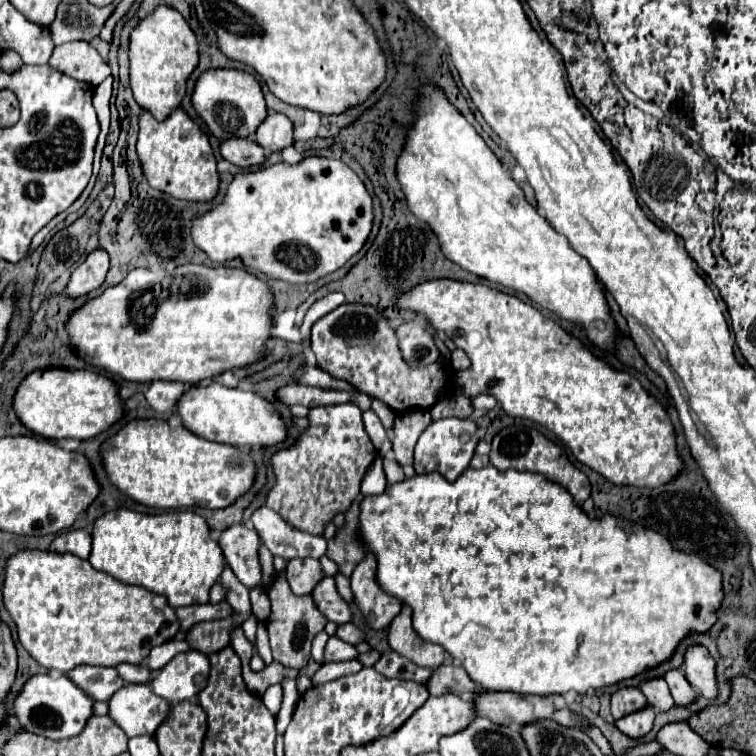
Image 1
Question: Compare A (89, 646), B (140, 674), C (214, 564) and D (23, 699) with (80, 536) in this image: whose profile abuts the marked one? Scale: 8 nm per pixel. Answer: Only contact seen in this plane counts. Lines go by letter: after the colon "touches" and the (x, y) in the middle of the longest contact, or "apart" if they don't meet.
A: touches (69, 553)
B: apart
C: touches (90, 544)
D: apart

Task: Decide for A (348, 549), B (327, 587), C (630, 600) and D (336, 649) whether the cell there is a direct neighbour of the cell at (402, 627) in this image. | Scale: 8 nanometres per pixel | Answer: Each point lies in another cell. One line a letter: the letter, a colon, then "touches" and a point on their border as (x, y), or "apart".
A: apart
B: apart
C: touches (420, 636)
D: apart

